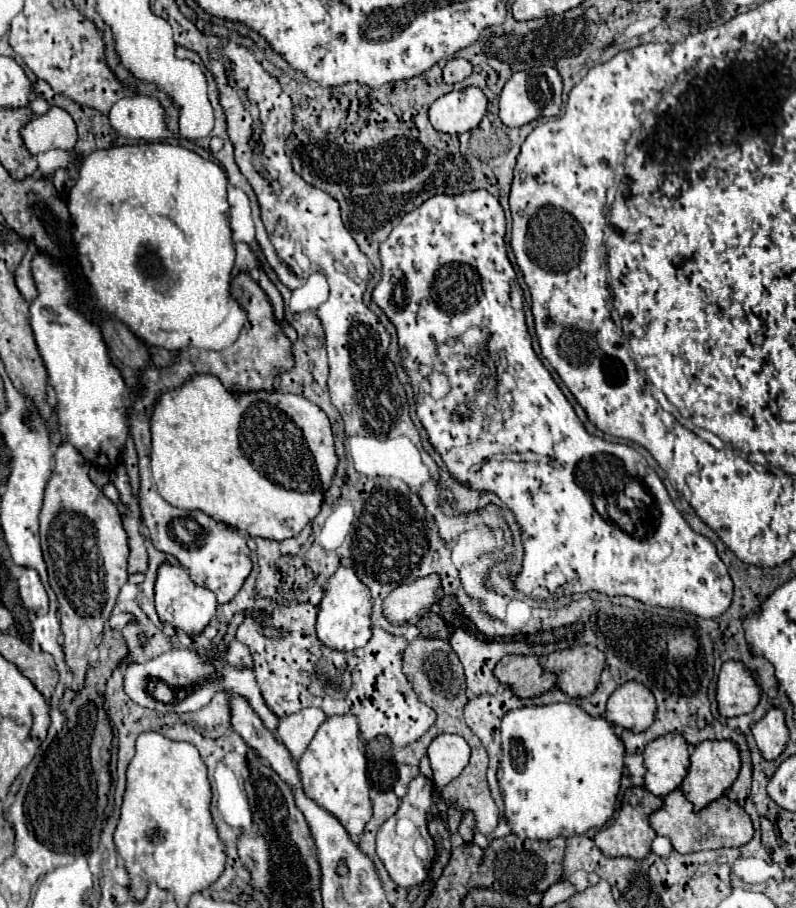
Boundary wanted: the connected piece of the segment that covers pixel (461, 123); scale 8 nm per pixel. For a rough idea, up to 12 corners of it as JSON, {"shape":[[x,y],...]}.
{"shape":[[480,88],[452,90],[430,106],[438,132],[480,124],[488,100]]}

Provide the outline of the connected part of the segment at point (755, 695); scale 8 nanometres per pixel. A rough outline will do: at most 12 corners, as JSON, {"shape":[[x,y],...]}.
{"shape":[[742,662],[718,674],[716,702],[724,718],[748,714],[760,686]]}

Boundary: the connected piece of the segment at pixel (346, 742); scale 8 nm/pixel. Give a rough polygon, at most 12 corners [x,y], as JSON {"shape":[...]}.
{"shape":[[330,716],[298,762],[302,790],[348,830],[372,818],[354,716]]}

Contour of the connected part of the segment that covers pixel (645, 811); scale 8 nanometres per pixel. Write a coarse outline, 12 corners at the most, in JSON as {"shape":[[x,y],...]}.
{"shape":[[628,788],[616,820],[596,834],[610,858],[646,858],[662,800]]}

